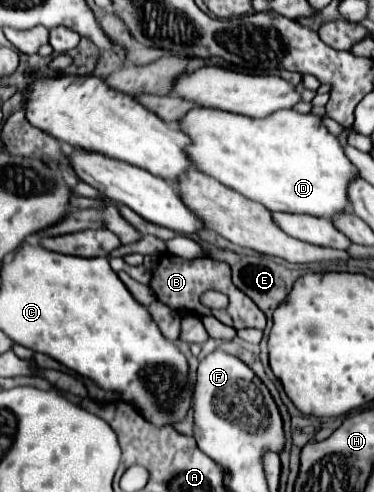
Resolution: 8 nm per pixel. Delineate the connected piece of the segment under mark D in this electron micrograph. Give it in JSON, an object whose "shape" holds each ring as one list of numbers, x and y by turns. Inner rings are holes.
{"shape":[[193,107,185,119,181,119,179,129,191,137,185,153,191,157,191,163,197,171,217,179,221,185,265,205,269,211,285,213,307,213,315,217,333,217,349,207,347,183,357,177,357,169,345,157,343,147,337,137,327,131,321,119,313,113,297,113,291,109,275,111,265,119,253,119,221,109]]}

